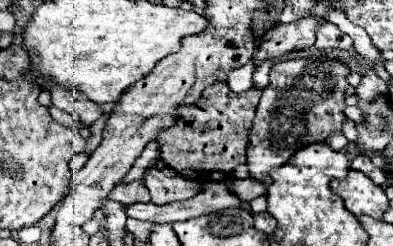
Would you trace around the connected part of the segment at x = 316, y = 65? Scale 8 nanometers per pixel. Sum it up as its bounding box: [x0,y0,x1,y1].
[248,58,350,186]

